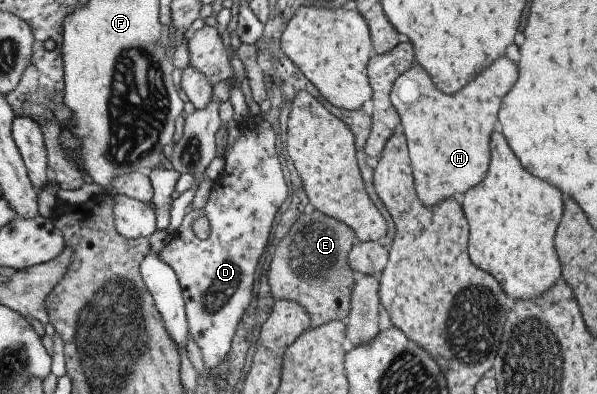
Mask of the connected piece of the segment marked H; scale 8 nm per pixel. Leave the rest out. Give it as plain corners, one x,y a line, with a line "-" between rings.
497,58
469,84
449,96
433,88
427,72
419,66
409,68
392,83
390,102
406,139
414,190
424,206
433,206
453,194
463,194
483,180
489,162
487,144
497,120
499,100
515,80
515,64
509,58

